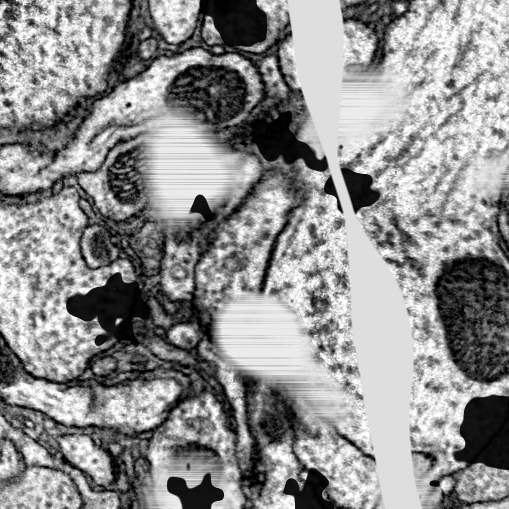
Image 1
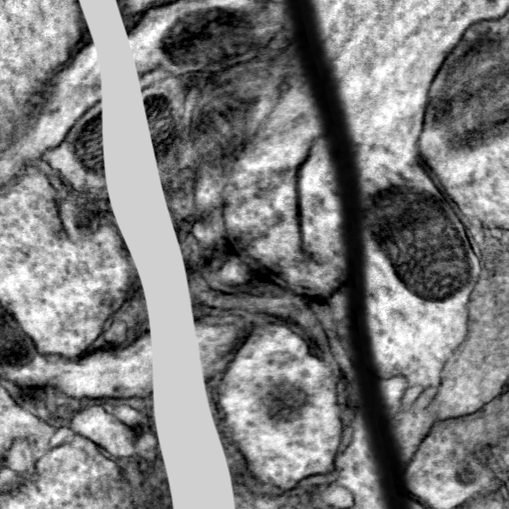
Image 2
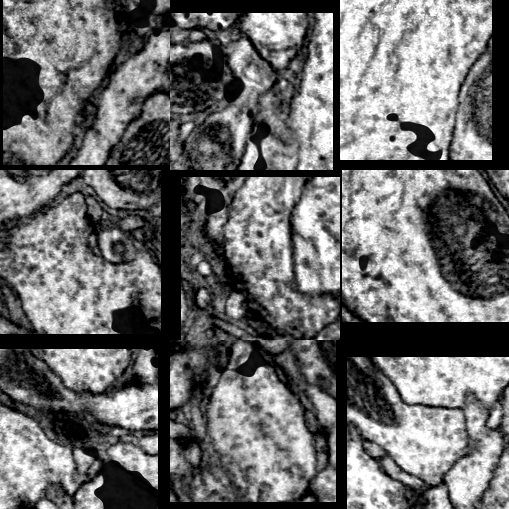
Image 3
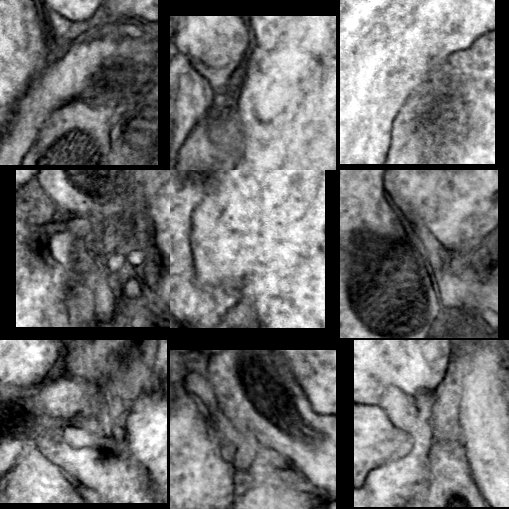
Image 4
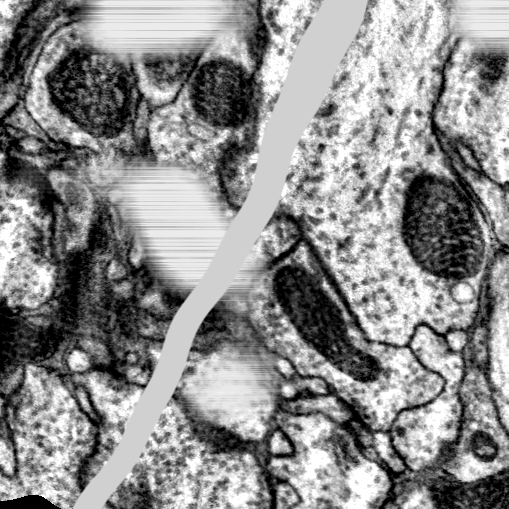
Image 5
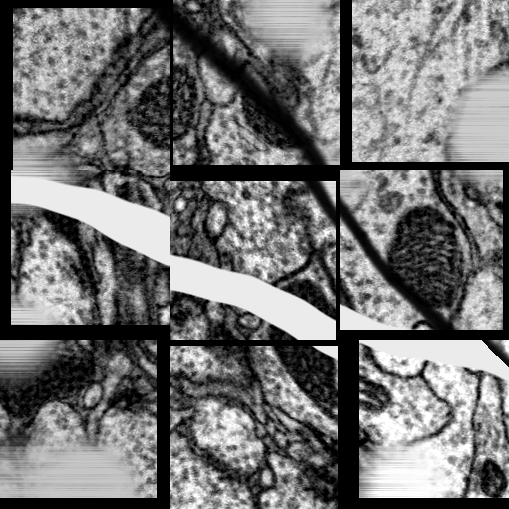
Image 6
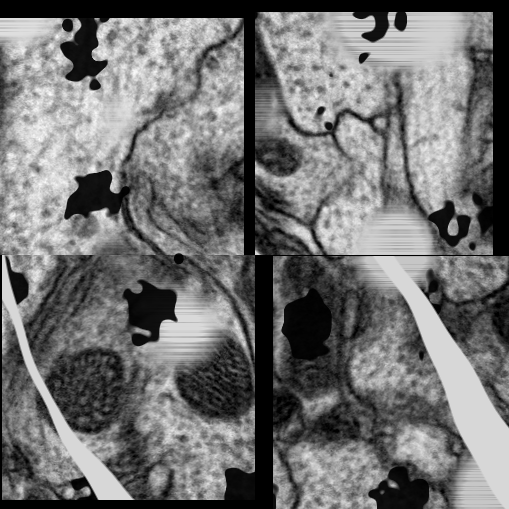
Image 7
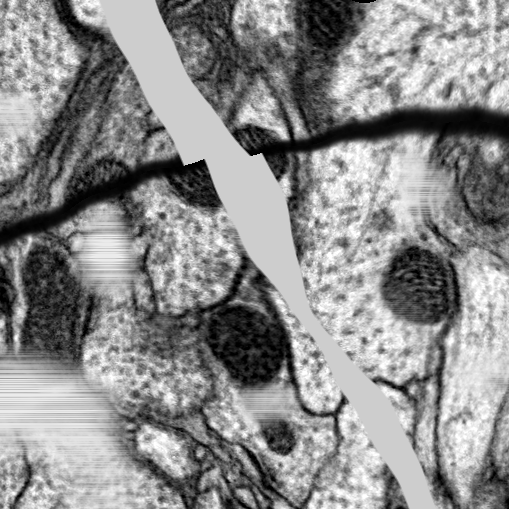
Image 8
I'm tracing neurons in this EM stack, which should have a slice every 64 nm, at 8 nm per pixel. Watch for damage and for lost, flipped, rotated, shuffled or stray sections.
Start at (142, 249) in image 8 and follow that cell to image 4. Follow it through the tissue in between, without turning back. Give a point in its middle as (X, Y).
(167, 288)

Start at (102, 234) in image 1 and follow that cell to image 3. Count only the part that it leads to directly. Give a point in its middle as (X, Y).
(116, 246)

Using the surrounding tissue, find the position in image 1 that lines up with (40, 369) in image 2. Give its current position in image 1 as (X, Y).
(27, 390)

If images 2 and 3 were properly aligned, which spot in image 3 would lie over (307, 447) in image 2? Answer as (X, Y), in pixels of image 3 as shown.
(282, 473)

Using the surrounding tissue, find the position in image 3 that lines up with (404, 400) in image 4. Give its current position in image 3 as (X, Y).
(476, 399)

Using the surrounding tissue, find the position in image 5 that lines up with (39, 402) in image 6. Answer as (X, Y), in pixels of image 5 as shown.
(22, 366)

